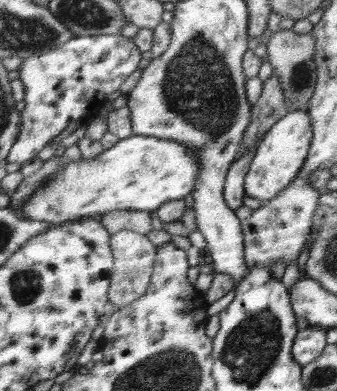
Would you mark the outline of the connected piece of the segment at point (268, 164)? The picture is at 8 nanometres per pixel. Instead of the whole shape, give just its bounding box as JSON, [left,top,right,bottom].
[244,110,312,202]

